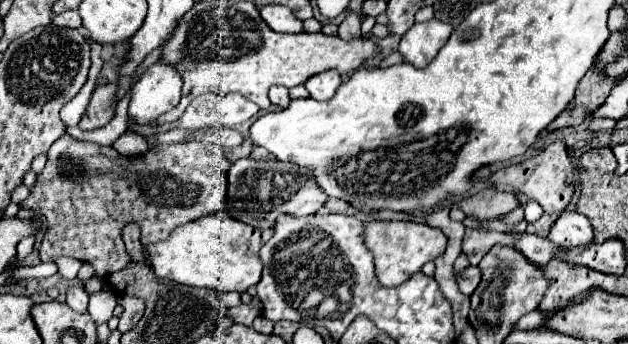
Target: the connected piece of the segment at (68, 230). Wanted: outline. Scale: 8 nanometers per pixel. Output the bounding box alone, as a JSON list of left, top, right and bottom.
[20,135,230,279]

